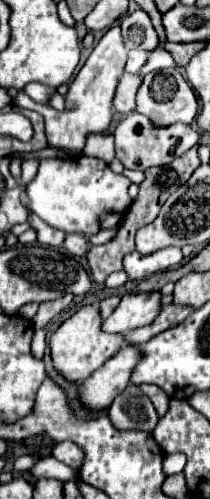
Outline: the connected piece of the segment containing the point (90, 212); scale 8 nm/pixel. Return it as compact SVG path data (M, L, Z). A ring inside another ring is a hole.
M86 155L78 159L40 159L40 167L36 177L26 185L26 207L46 221L50 227L74 233L80 231L84 235L98 233L98 217L104 211L116 209L126 211L132 199L128 197L130 179L124 175L116 175L110 167Z

